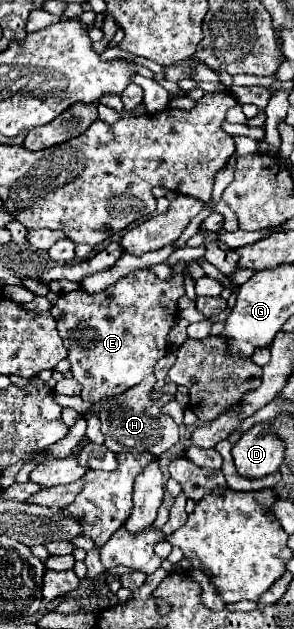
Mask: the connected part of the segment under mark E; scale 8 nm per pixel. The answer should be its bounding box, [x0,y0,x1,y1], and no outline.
[50,261,186,403]

